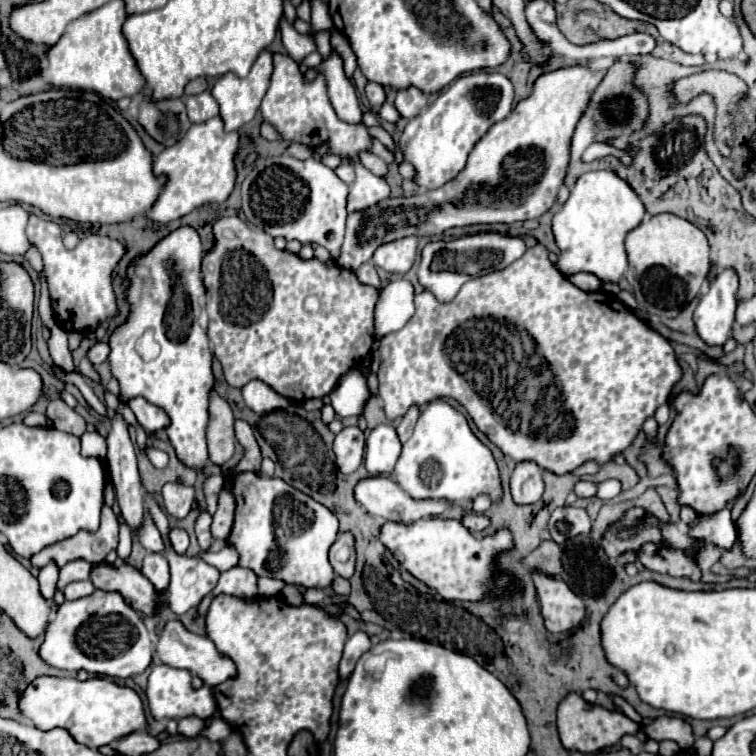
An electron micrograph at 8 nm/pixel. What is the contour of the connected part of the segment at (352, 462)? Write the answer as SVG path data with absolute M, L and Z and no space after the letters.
M358 426L344 428L340 434L336 434L334 454L336 454L336 464L340 472L352 474L362 464L364 446L366 446L366 438Z

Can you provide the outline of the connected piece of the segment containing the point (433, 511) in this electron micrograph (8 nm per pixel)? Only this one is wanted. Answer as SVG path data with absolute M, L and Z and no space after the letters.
M370 476L356 484L354 498L384 520L412 524L420 518L438 516L448 508L444 500L414 500L390 476Z

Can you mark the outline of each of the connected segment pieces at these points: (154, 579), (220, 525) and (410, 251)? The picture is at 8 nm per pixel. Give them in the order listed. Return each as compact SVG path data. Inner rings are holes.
M160 552L146 554L142 574L156 586L156 590L166 590L170 574L168 574L168 562L166 562L164 554L160 554Z
M224 488L220 494L218 510L214 512L214 520L212 520L212 528L210 528L212 536L214 538L226 538L230 534L232 520L234 520L234 500L232 500L228 488Z
M406 236L388 244L382 244L374 256L372 262L386 272L398 272L406 274L416 258L416 248L418 248L418 238L416 236Z

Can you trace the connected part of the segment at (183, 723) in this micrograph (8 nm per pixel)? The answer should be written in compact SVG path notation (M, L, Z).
M182 718L178 722L178 734L182 734L184 738L198 738L198 736L204 736L204 730L206 730L206 722L200 720L200 718Z

